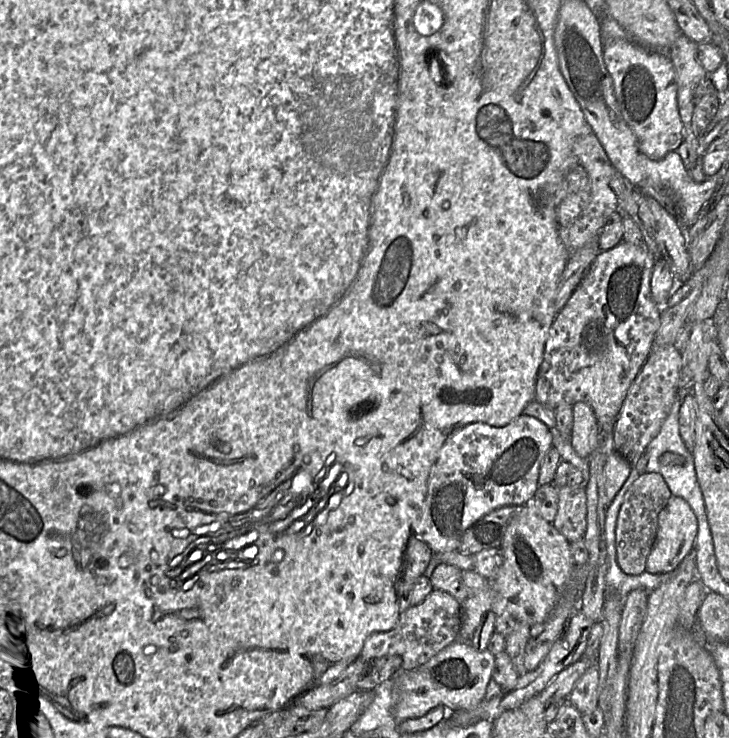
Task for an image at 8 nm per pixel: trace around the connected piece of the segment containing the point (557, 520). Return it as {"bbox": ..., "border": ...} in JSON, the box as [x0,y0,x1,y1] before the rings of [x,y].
{"bbox":[552,486,586,541],"border":[[[582,486],[557,487],[557,513],[552,521],[553,526],[568,541],[583,538],[586,529],[586,491]]]}

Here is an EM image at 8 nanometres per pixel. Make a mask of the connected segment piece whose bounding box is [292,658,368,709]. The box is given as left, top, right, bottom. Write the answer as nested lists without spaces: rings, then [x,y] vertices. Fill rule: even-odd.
[[[356,658],[333,681],[320,685],[297,698],[292,704],[307,709],[329,709],[339,700],[358,690],[357,682],[368,659]]]

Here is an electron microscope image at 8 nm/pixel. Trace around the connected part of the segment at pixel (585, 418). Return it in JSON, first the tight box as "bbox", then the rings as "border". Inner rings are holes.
{"bbox":[571,401,599,458],"border":[[[575,401],[572,407],[571,445],[579,457],[587,458],[598,446],[599,426],[595,414],[585,401]]]}

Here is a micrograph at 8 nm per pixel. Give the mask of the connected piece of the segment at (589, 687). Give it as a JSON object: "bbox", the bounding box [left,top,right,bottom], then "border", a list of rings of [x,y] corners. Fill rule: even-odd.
{"bbox":[567,664,599,714],"border":[[[597,664],[591,665],[574,686],[567,698],[567,703],[573,705],[581,714],[598,707],[599,670]]]}

